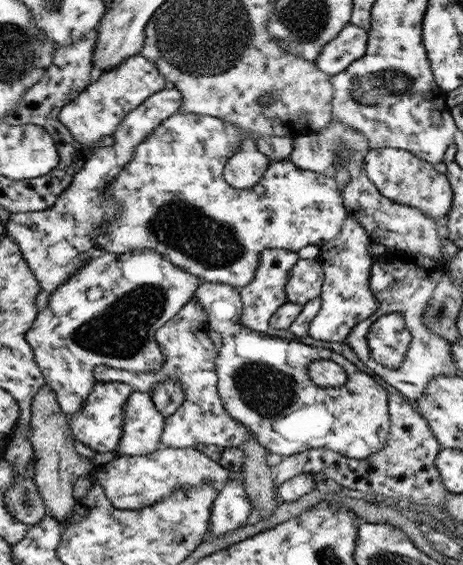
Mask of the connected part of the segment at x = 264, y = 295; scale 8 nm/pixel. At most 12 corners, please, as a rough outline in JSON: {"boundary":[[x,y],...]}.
{"boundary":[[295,250],[262,253],[240,322],[266,334],[287,301]]}

